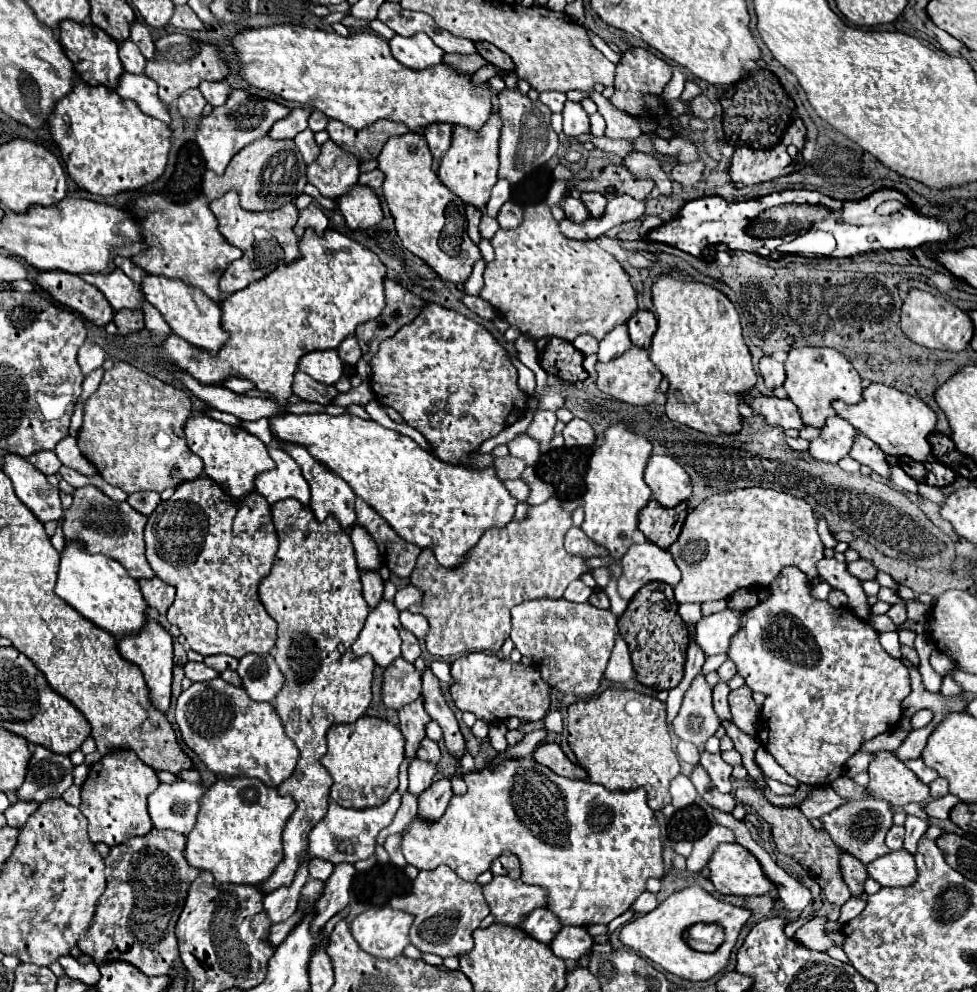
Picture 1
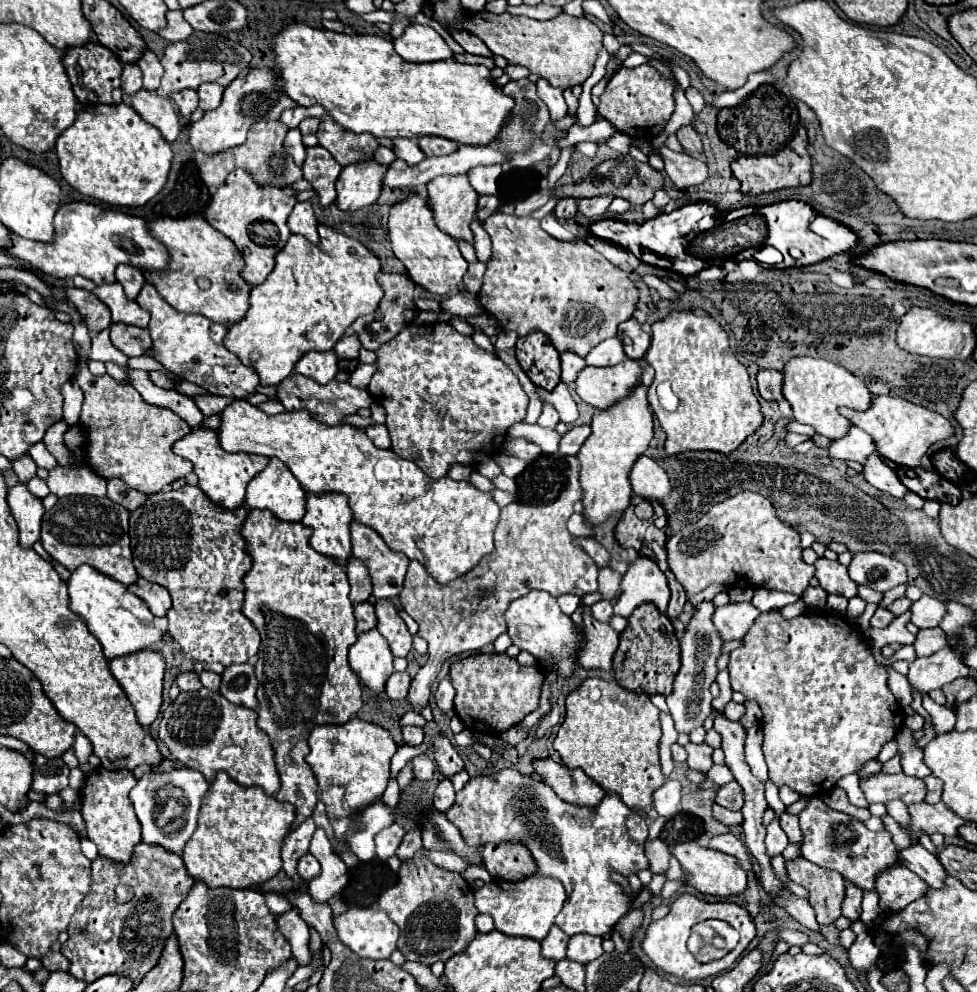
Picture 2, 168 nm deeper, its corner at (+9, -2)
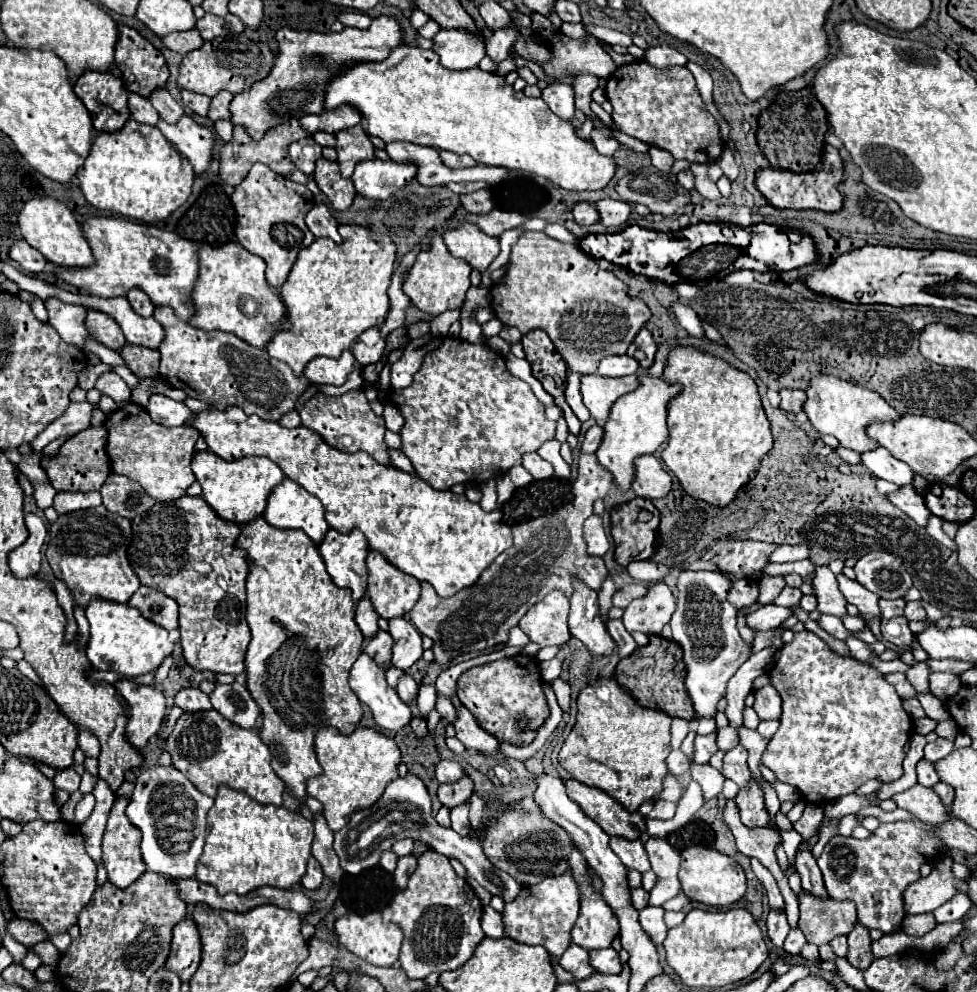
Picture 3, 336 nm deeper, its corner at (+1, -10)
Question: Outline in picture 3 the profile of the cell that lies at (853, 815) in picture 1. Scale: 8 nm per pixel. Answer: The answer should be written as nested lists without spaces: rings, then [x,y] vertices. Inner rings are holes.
[[[921,819],[911,821],[895,821],[887,825],[879,825],[869,839],[853,839],[853,837],[831,837],[823,849],[823,855],[817,859],[817,865],[823,873],[825,889],[831,899],[837,901],[853,901],[857,907],[857,923],[867,929],[881,929],[883,933],[895,933],[901,927],[905,917],[903,911],[903,891],[909,883],[919,879],[921,863],[933,863],[935,859],[949,853],[941,839],[935,837],[935,827],[931,823],[923,823]]]

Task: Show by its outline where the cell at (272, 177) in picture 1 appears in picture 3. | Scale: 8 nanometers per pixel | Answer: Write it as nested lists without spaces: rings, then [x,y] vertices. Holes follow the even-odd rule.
[[[291,119],[291,121],[285,121],[285,123],[281,123],[281,125],[277,125],[277,127],[273,127],[269,133],[265,133],[263,135],[263,139],[253,139],[253,137],[249,137],[245,131],[243,131],[243,127],[235,127],[233,129],[233,139],[227,143],[227,145],[223,145],[221,147],[221,151],[219,151],[219,155],[221,155],[221,179],[225,181],[225,183],[229,183],[229,185],[239,185],[243,179],[245,179],[245,175],[249,173],[249,169],[259,161],[259,163],[265,163],[269,169],[273,169],[275,173],[279,173],[279,175],[287,175],[295,165],[291,163],[291,157],[289,157],[289,145],[293,143],[293,141],[297,141],[299,139],[303,139],[303,137],[309,137],[309,131],[305,131],[303,127],[301,127],[301,123],[299,123],[299,119]]]

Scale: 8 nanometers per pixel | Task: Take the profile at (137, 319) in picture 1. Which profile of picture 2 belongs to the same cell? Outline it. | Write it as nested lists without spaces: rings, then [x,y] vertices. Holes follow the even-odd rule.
[[[111,323],[111,343],[127,357],[137,357],[151,347],[151,337],[147,329],[127,323]]]

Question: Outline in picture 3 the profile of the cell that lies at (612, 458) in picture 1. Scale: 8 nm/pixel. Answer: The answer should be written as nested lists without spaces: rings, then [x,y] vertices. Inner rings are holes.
[[[639,373],[641,387],[617,399],[611,407],[609,421],[605,423],[605,437],[597,449],[599,463],[609,469],[615,477],[615,487],[621,491],[631,489],[633,481],[633,461],[639,455],[655,453],[663,441],[669,437],[667,429],[667,405],[681,391],[679,383],[667,383],[663,377],[651,377],[649,373]]]

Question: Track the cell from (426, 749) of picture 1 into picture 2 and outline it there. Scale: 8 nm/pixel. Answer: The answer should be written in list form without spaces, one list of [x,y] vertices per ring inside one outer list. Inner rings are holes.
[[[403,727],[403,739],[411,747],[419,747],[423,743],[423,729],[421,727]]]

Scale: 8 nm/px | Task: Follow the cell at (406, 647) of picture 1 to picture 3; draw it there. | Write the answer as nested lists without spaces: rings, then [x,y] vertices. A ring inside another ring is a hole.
[[[391,619],[389,633],[393,637],[393,667],[407,671],[423,655],[421,635],[407,619]]]

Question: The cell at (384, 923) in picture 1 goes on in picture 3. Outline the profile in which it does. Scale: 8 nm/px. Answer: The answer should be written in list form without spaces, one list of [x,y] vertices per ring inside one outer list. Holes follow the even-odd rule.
[[[349,912],[335,919],[333,929],[335,929],[339,945],[349,949],[353,955],[365,959],[367,963],[373,963],[379,967],[389,967],[399,957],[399,949],[401,949],[401,941],[403,941],[401,929],[393,921],[385,921],[385,917],[381,913],[358,914]]]

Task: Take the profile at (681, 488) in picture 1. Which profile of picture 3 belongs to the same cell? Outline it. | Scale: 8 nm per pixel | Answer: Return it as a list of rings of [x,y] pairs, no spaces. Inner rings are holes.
[[[653,455],[635,459],[633,491],[637,497],[645,499],[661,499],[671,491],[671,477]]]

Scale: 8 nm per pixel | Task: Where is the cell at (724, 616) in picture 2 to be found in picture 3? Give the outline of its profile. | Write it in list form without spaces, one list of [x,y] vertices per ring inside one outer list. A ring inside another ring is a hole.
[[[763,605],[761,609],[747,615],[747,623],[753,631],[769,631],[779,627],[791,617],[789,607],[777,607],[777,605]]]

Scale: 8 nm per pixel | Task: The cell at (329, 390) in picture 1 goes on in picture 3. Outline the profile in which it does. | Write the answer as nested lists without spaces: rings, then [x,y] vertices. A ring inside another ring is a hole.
[[[353,389],[339,397],[329,397],[325,393],[317,393],[309,401],[305,401],[305,405],[299,409],[299,417],[301,417],[303,427],[319,433],[331,447],[335,447],[339,451],[347,451],[347,453],[365,451],[377,463],[393,467],[393,463],[389,459],[389,447],[383,439],[385,431],[387,431],[385,421],[383,421],[383,417],[377,417],[371,411],[363,389]]]

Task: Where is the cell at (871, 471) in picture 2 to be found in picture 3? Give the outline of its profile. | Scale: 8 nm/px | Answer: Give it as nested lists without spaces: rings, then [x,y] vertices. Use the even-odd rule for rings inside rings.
[[[909,485],[909,487],[901,487],[895,493],[889,493],[889,501],[893,505],[897,505],[907,517],[911,517],[919,527],[927,527],[929,521],[929,509],[923,501],[923,497]]]

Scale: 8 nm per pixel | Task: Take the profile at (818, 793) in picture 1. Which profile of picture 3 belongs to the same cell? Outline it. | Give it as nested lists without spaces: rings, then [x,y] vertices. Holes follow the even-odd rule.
[[[913,785],[911,789],[893,795],[893,801],[897,807],[909,811],[919,819],[925,819],[927,823],[945,823],[949,819],[949,811],[935,795],[935,791],[921,785]]]

